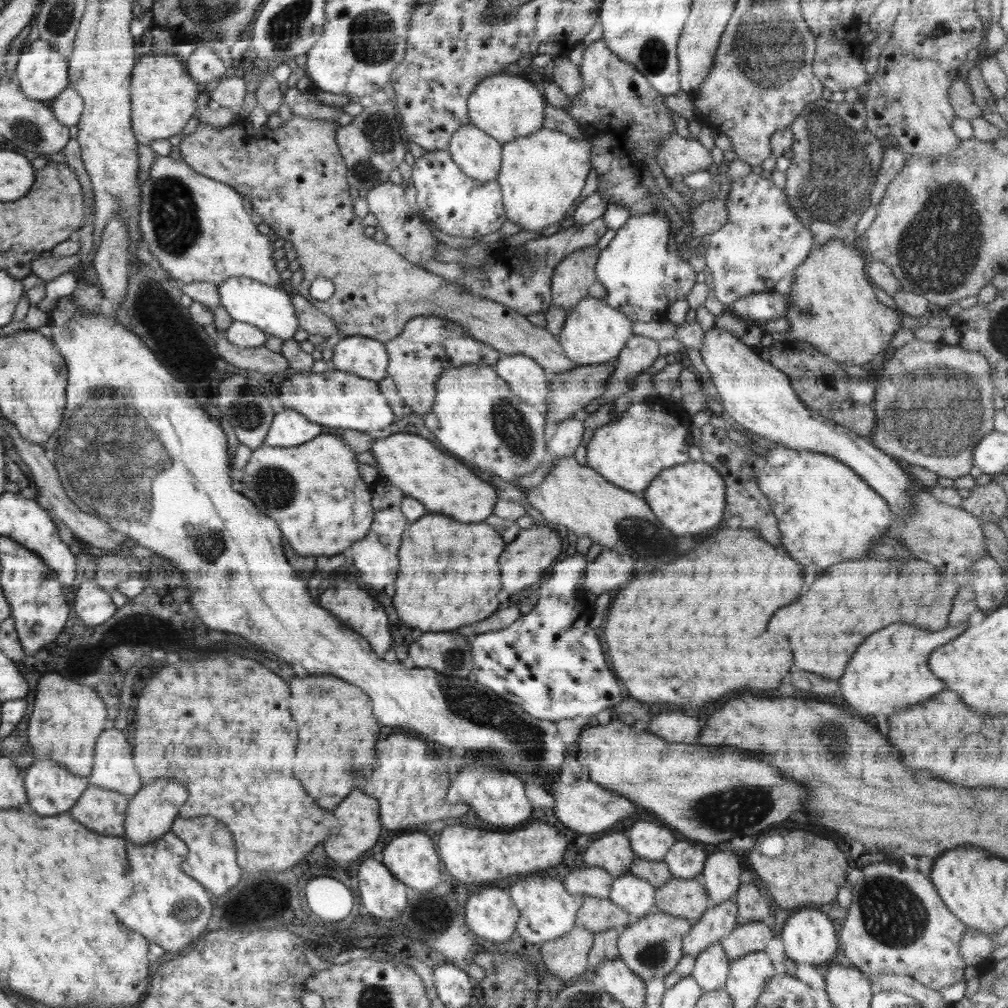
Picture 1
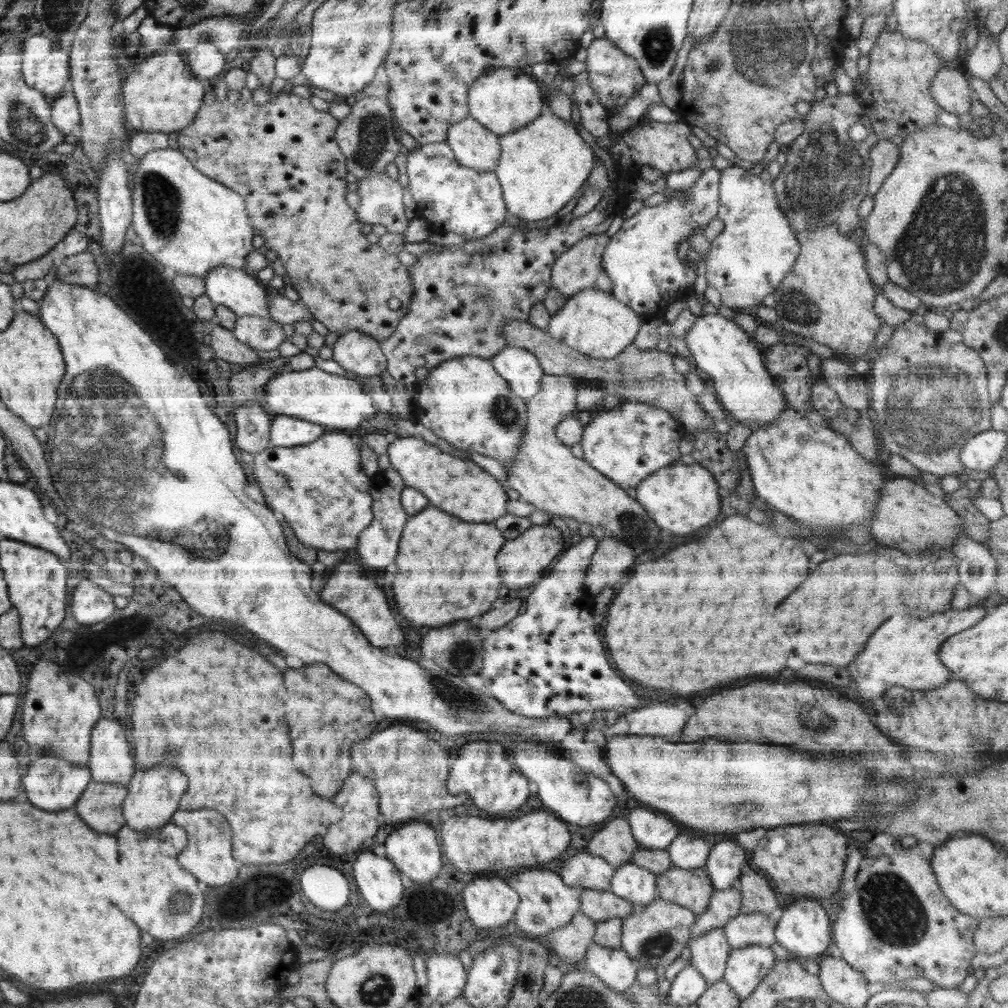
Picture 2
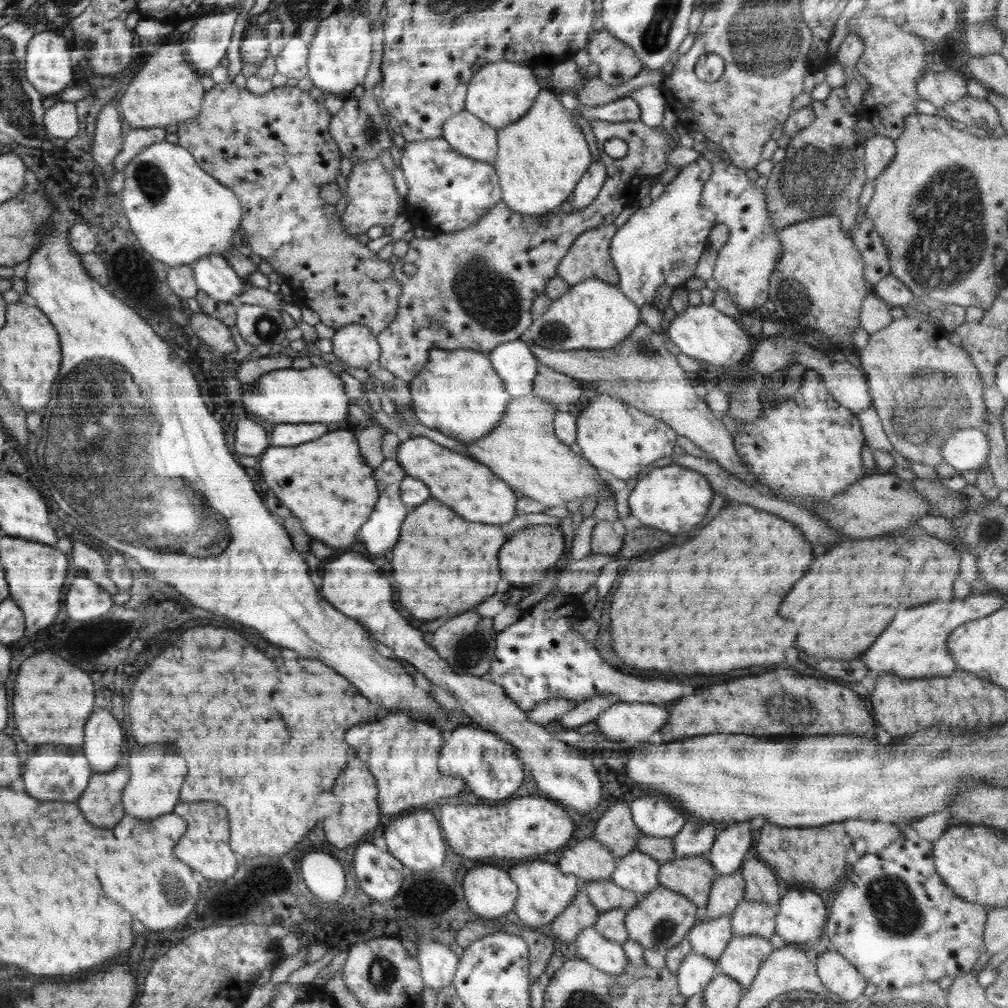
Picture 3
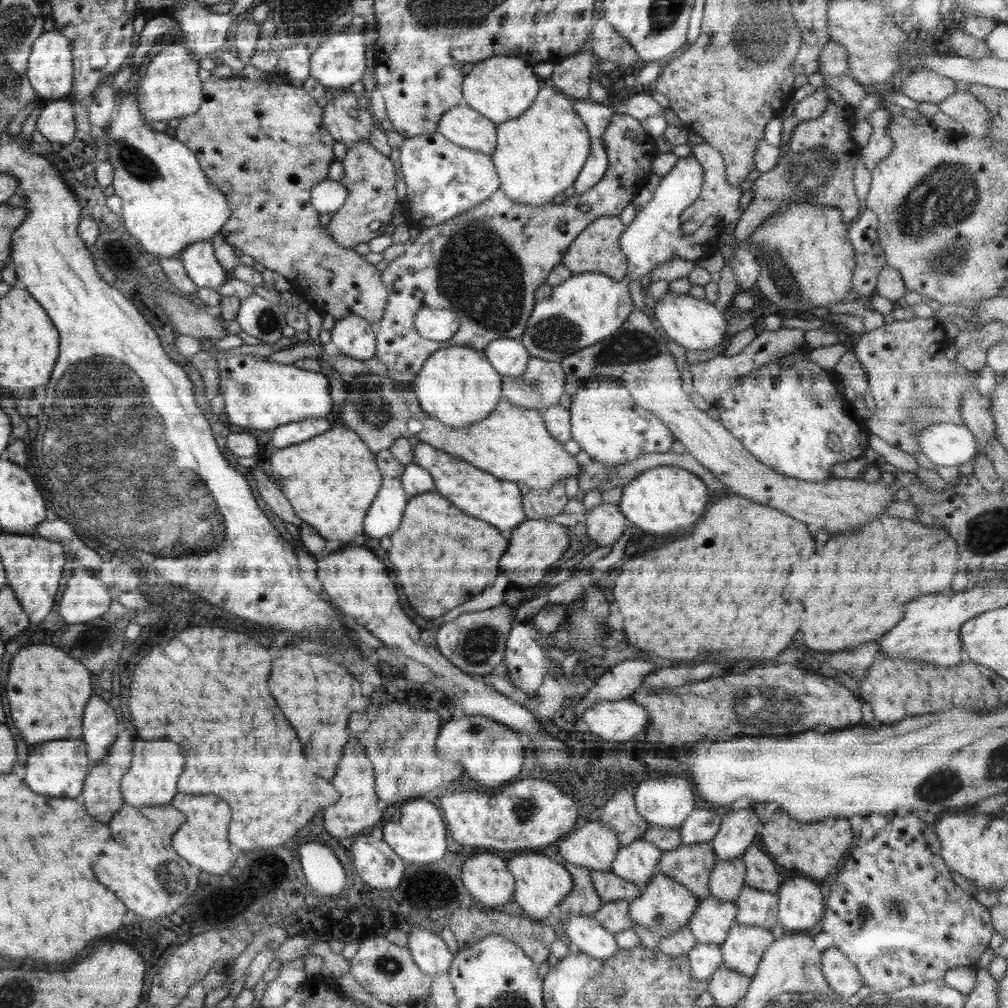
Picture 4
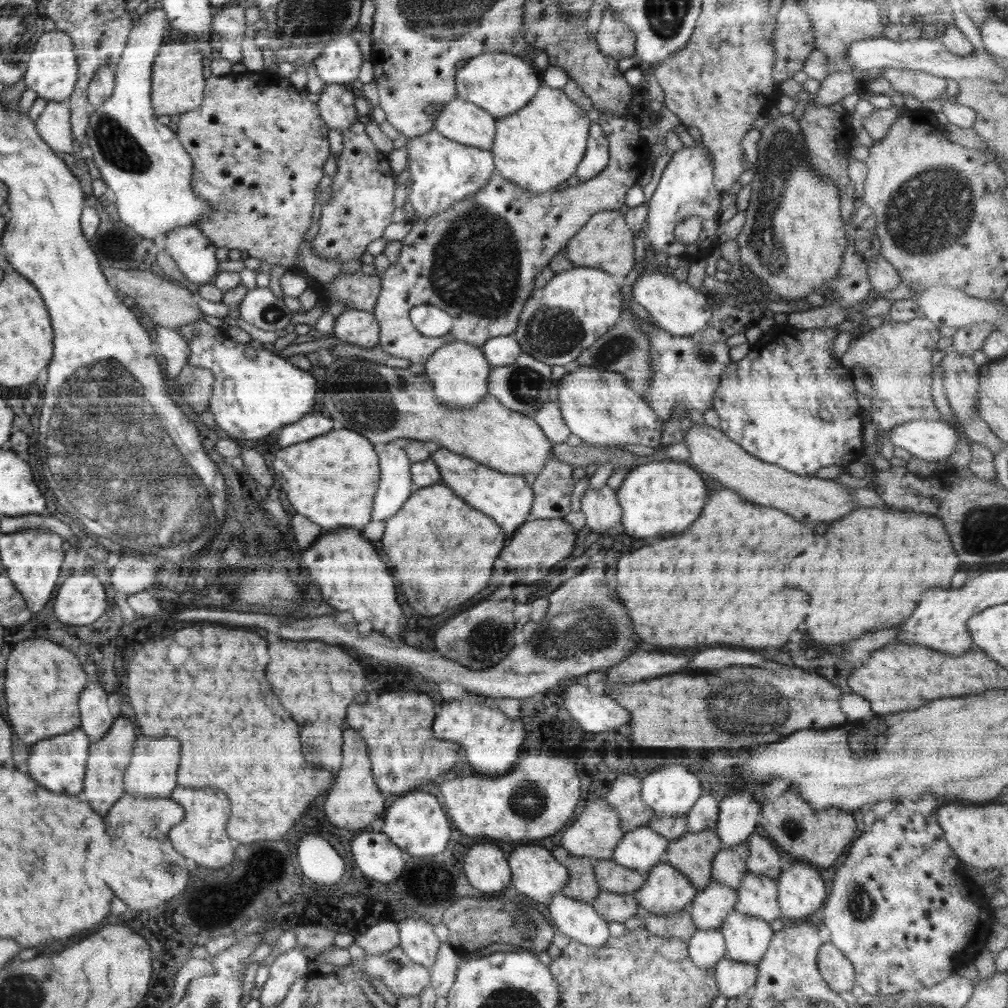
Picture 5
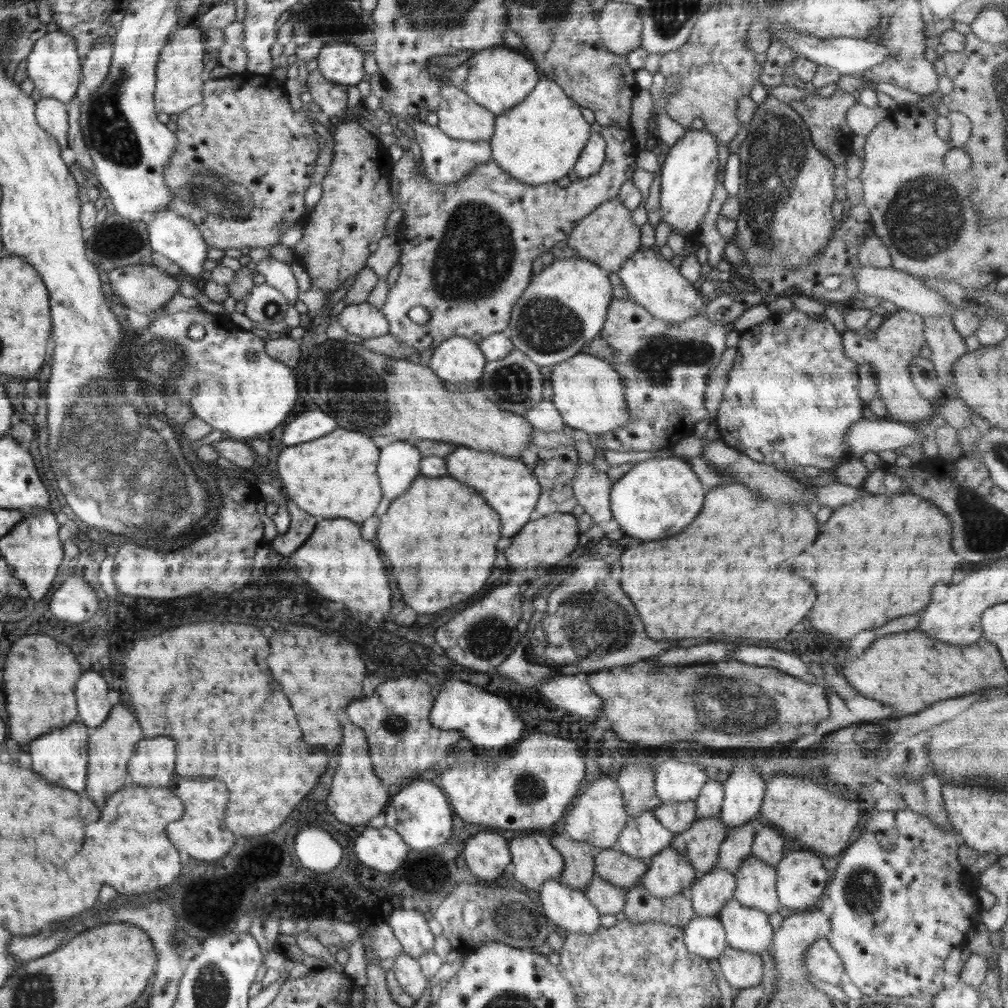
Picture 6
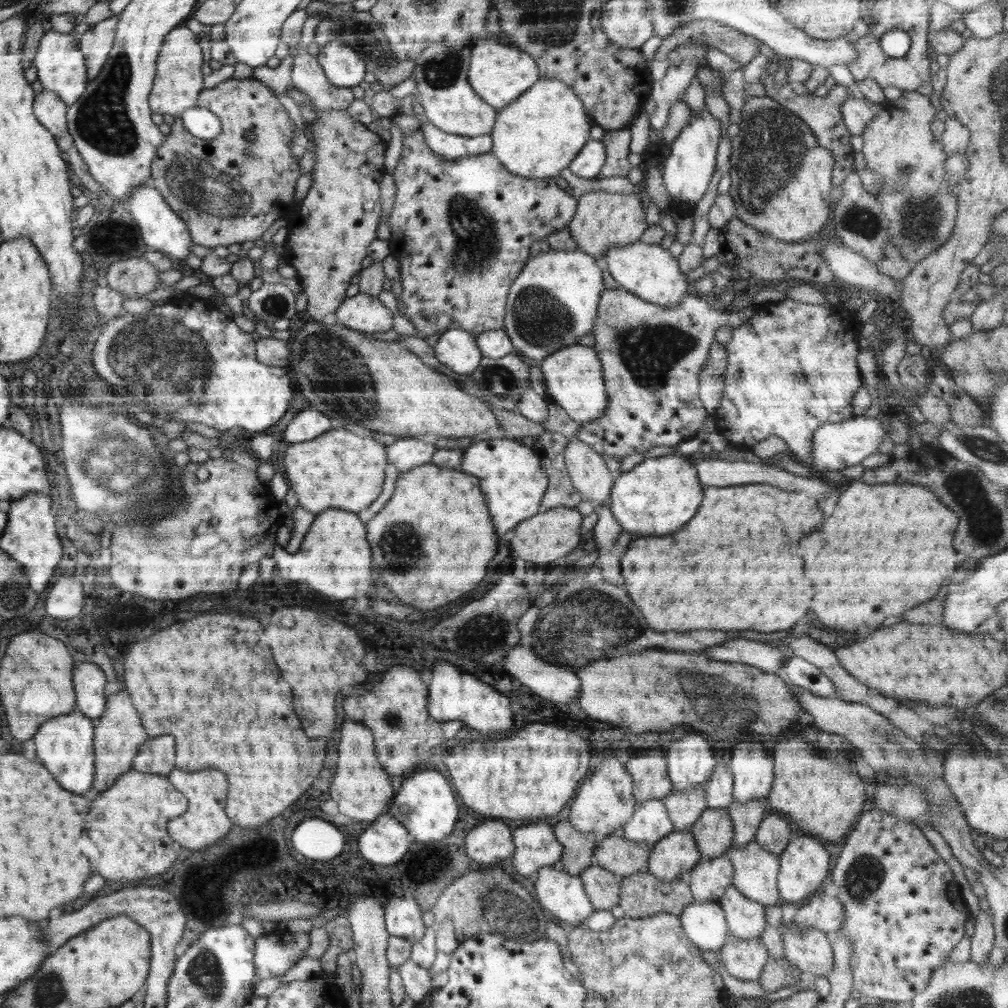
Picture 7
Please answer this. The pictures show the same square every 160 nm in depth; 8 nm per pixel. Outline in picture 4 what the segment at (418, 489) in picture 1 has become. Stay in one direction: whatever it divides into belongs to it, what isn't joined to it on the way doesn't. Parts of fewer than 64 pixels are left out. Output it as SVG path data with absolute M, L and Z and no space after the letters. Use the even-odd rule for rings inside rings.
M420 442L415 446L414 463L425 468L434 479L436 492L446 496L452 504L456 504L464 514L482 518L494 524L498 530L512 530L526 520L523 509L521 485L509 480L496 478L492 473L476 468L476 465L434 448L431 444Z

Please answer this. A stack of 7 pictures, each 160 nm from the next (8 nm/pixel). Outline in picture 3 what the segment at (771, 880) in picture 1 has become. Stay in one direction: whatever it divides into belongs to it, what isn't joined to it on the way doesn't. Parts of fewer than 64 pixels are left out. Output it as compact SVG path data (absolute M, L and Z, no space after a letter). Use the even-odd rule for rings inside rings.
M766 824L760 832L756 846L758 859L784 878L788 884L804 884L804 888L822 888L826 890L834 884L845 870L846 850L852 846L852 838L846 834L844 824L824 824L824 826L802 828L780 828L776 824Z

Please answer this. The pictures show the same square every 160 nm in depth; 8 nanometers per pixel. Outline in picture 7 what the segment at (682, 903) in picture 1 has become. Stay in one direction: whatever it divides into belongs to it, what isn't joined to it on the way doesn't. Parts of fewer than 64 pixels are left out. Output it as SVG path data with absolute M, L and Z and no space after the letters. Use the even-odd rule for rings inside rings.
M725 808L706 809L690 828L702 859L712 860L728 851L734 837L733 822Z

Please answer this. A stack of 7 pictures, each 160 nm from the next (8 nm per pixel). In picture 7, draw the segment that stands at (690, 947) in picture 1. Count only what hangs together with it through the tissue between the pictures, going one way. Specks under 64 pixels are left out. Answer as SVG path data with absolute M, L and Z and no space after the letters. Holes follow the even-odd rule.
M749 800L747 803L732 801L727 806L731 821L733 822L734 837L732 848L742 848L748 842L755 841L759 824L769 812L764 800Z

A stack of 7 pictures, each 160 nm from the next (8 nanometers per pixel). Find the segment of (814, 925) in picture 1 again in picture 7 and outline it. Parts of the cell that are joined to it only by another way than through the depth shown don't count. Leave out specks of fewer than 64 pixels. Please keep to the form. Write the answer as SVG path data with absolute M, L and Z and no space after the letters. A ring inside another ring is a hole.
M803 835L792 839L788 847L779 856L779 874L777 888L779 898L786 903L801 903L820 889L830 870L829 853L824 842L812 836Z

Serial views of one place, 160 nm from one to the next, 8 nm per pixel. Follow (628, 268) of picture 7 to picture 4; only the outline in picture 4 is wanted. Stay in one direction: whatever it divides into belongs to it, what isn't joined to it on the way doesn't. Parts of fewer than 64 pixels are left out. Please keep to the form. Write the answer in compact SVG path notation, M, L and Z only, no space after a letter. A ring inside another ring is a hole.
M669 290L663 298L656 301L654 312L654 320L659 325L661 332L668 340L674 340L688 351L711 352L714 347L726 342L723 337L727 327L724 312L706 298L697 299L688 294L675 295Z

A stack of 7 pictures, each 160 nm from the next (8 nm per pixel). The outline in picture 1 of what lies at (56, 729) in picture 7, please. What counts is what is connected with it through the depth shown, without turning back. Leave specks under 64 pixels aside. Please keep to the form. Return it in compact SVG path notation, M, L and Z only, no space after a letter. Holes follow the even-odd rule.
M52 759L33 762L25 770L24 780L30 806L42 816L70 810L90 785L86 777L71 773Z

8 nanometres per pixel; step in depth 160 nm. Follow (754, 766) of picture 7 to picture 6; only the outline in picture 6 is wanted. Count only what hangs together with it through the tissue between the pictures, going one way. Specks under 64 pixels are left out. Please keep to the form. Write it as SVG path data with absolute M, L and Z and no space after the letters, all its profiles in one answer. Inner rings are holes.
M735 760L733 771L723 782L724 800L719 814L726 828L739 827L758 819L765 795L762 776L752 761Z

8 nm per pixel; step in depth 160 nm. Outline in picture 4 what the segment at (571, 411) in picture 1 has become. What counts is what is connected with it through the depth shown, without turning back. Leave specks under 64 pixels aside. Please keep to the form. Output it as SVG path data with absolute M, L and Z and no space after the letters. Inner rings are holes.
M358 374L350 384L346 384L348 396L342 406L342 420L344 424L354 430L364 444L370 448L372 454L389 448L389 446L400 437L410 438L412 442L426 442L434 448L443 449L444 452L460 457L476 468L492 473L496 478L509 480L519 485L529 486L532 489L549 489L560 481L564 482L570 476L578 476L580 463L574 455L567 453L563 443L556 440L544 425L543 411L536 408L524 408L512 404L509 400L502 399L496 408L484 420L478 420L476 424L470 424L468 428L450 428L446 424L430 418L426 414L414 393L414 384L397 382L390 377L378 374Z

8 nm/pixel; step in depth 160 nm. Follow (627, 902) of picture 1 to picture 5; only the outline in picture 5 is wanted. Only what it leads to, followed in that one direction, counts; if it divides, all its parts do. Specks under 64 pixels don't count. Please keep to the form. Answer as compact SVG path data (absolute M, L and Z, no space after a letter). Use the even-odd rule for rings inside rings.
M648 824L624 833L613 853L613 860L622 868L647 874L656 864L665 861L669 841L656 834Z

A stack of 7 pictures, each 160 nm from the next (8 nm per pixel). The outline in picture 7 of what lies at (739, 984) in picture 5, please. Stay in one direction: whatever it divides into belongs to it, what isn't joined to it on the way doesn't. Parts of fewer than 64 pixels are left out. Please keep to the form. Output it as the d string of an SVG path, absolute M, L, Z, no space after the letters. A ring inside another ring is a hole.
M730 937L720 949L720 960L728 970L728 974L742 981L758 981L768 959L768 949L766 949L761 938L742 940L741 938Z

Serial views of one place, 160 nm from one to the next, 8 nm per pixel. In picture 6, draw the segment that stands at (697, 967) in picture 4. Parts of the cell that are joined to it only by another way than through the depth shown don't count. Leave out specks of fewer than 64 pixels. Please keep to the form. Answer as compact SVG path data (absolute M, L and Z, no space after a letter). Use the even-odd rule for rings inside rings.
M698 916L683 928L683 941L693 954L706 960L717 959L729 946L725 931L717 917Z

